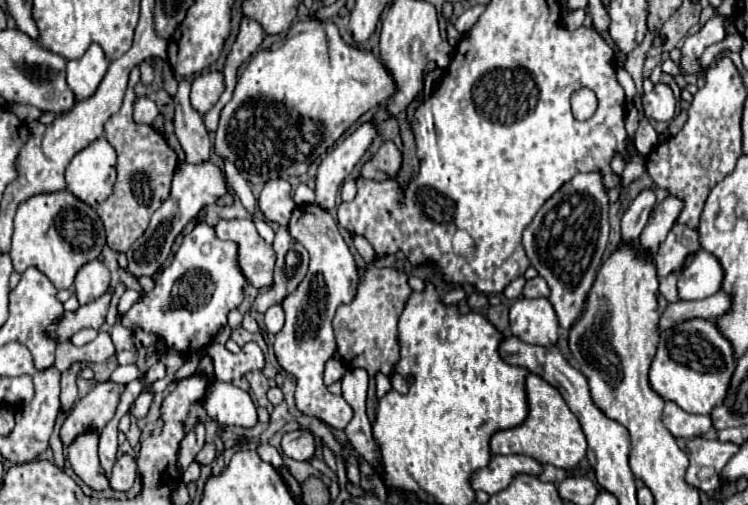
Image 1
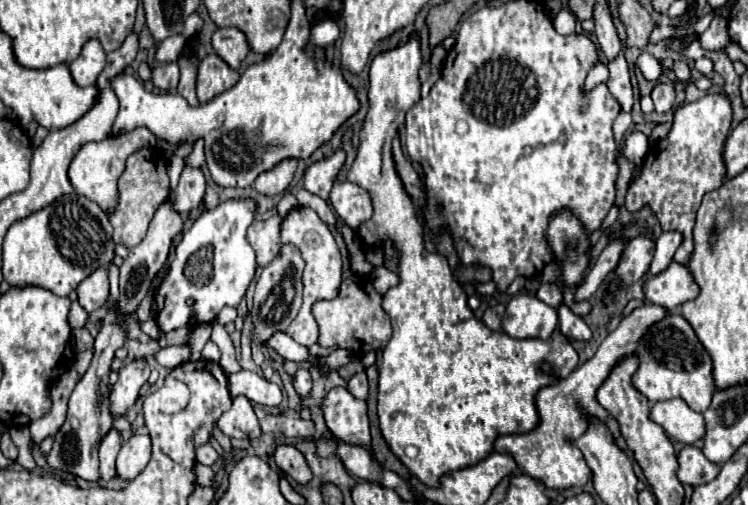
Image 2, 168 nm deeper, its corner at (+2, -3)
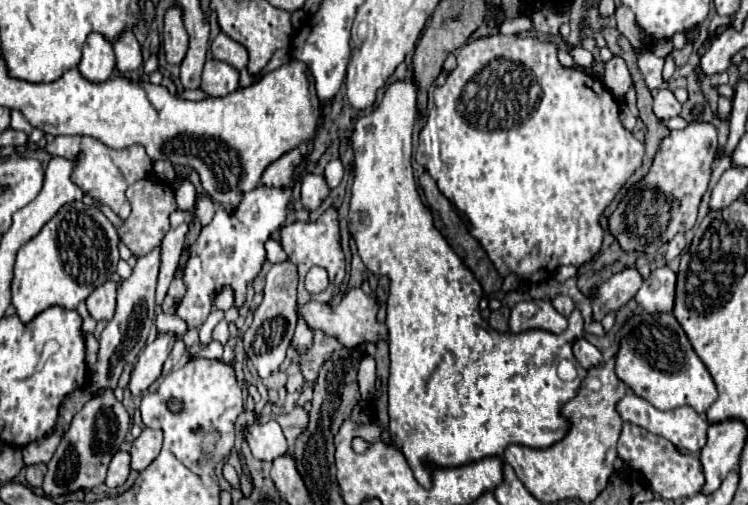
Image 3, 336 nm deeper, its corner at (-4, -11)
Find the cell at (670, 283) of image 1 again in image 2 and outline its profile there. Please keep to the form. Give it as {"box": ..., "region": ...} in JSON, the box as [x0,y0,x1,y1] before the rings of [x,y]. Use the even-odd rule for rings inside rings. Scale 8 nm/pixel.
{"box":[624,94,732,264],"region":[[[706,94],[692,104],[678,106],[674,110],[670,132],[648,150],[640,176],[626,192],[624,206],[628,212],[638,212],[648,204],[662,230],[682,232],[684,242],[674,256],[680,264],[686,264],[692,254],[692,228],[702,196],[720,188],[724,182],[726,168],[722,162],[722,150],[730,132],[730,122],[732,108],[726,94]]]}

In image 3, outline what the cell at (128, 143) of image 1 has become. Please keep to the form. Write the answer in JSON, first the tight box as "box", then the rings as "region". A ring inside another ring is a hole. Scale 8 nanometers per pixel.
{"box":[118,176,176,258],"region":[[[146,176],[138,182],[134,182],[128,190],[126,190],[128,202],[132,206],[132,214],[128,216],[128,220],[124,220],[124,224],[118,228],[118,236],[120,240],[130,248],[130,252],[140,258],[146,256],[150,250],[154,250],[156,246],[160,246],[164,234],[168,232],[170,224],[168,224],[168,216],[176,210],[176,200],[174,200],[174,188],[166,182],[166,186],[162,182],[158,182],[152,176]]]}

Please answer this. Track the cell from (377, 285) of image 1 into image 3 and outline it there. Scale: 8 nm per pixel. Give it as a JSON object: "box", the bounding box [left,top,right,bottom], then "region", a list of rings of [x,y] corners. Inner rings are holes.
{"box":[298,288,388,348],"region":[[[352,288],[336,306],[322,304],[322,302],[308,302],[304,308],[298,308],[310,328],[322,330],[326,336],[338,338],[338,342],[344,348],[356,348],[362,342],[372,342],[376,344],[378,340],[388,340],[388,328],[384,322],[378,322],[376,312],[378,312],[378,300],[370,294],[366,294],[362,288]]]}

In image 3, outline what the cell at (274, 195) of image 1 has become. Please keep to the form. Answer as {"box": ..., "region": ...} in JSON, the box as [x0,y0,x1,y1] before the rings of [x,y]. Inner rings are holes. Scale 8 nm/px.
{"box":[262,148,304,188],"region":[[[294,148],[292,152],[278,158],[274,164],[270,164],[270,168],[266,168],[266,172],[262,174],[262,184],[270,186],[270,188],[288,188],[288,186],[292,186],[294,170],[302,164],[302,160],[304,160],[302,150]]]}

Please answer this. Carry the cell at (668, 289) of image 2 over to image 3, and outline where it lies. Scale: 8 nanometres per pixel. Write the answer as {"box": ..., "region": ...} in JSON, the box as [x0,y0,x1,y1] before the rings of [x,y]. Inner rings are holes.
{"box":[636,268,676,312],"region":[[[656,268],[646,280],[644,286],[636,294],[636,302],[650,312],[672,312],[674,310],[674,298],[676,298],[676,274],[668,268]]]}

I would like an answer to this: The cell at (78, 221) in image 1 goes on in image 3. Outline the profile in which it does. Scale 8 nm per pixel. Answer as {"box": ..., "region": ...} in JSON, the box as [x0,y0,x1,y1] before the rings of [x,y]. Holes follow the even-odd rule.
{"box":[12,202,118,322],"region":[[[84,202],[62,206],[56,216],[18,250],[12,278],[12,304],[16,314],[22,322],[30,322],[38,312],[54,304],[74,310],[94,288],[110,280],[118,260],[118,232],[98,208]]]}

